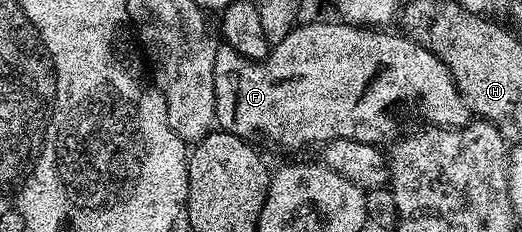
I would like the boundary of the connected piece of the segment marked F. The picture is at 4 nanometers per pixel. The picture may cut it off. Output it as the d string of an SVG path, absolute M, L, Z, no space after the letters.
M319 18L313 20L312 23L297 24L293 32L286 34L286 38L282 38L282 42L274 45L265 60L247 60L242 58L242 54L235 52L233 48L227 46L217 47L216 57L214 58L214 106L216 107L217 125L223 131L235 136L245 138L261 136L264 140L273 140L278 147L285 148L288 152L300 152L303 148L312 148L315 144L323 146L335 140L353 140L354 142L366 142L377 146L383 145L383 140L389 139L388 141L391 141L393 139L392 131L396 128L396 116L392 112L398 111L399 108L417 108L420 111L421 118L428 120L424 122L427 122L433 128L463 128L465 124L469 123L470 113L468 107L464 99L460 97L452 72L433 52L416 43L411 36L401 34L399 31L397 31L398 33L388 32L392 30L377 30L337 22L335 19L332 20Z

